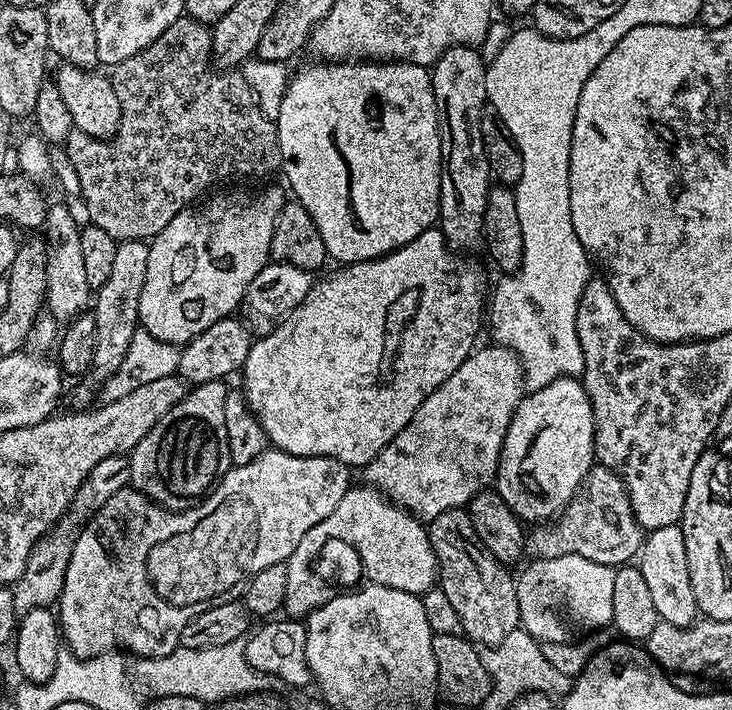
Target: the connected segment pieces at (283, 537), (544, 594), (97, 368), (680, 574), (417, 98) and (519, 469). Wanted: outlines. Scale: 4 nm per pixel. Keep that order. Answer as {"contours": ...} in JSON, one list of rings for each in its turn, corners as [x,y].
{"contours":[[[[269,450],[254,458],[254,462],[246,462],[246,466],[229,468],[228,473],[203,500],[193,504],[184,512],[170,512],[131,486],[118,490],[118,494],[114,494],[114,498],[110,498],[106,506],[99,508],[92,519],[80,529],[78,538],[74,542],[74,550],[70,554],[70,566],[66,566],[66,578],[58,601],[58,623],[67,651],[79,656],[81,660],[117,650],[123,650],[134,656],[169,656],[174,649],[180,647],[180,635],[186,622],[190,622],[195,616],[214,606],[239,601],[243,597],[244,587],[248,585],[254,574],[258,574],[258,570],[266,570],[266,566],[285,563],[290,558],[290,554],[294,554],[306,530],[322,522],[322,518],[328,517],[333,512],[334,506],[342,502],[350,487],[348,475],[350,475],[348,465],[338,462],[338,458],[295,456],[279,450]]],[[[582,555],[532,560],[516,578],[521,627],[539,642],[567,644],[578,634],[608,626],[613,618],[612,595],[615,569]]],[[[121,240],[118,251],[114,253],[114,263],[110,269],[110,278],[95,289],[92,317],[98,326],[98,343],[94,346],[94,362],[90,373],[91,379],[103,382],[110,374],[118,370],[122,358],[126,358],[126,350],[130,350],[130,338],[140,328],[138,302],[142,294],[142,286],[146,286],[146,262],[150,262],[148,244],[142,240]]],[[[679,524],[662,526],[645,535],[644,545],[640,547],[638,567],[642,578],[646,578],[646,586],[654,601],[654,610],[658,610],[663,623],[683,628],[696,623],[698,613],[694,589],[690,587],[690,566],[686,566],[686,538],[682,538]]],[[[312,62],[312,63],[316,63],[316,64],[312,64],[312,65],[310,65],[310,66],[309,66],[309,68],[304,68],[304,69],[302,69],[302,70],[301,70],[301,72],[300,72],[300,73],[298,73],[298,74],[297,74],[297,76],[296,76],[296,74],[295,74],[295,75],[293,75],[293,76],[292,76],[292,77],[291,77],[291,79],[289,79],[289,82],[288,82],[288,84],[287,84],[287,88],[286,88],[286,90],[285,90],[285,96],[284,96],[284,97],[283,97],[283,98],[282,98],[282,106],[281,106],[281,110],[280,110],[280,111],[278,111],[278,114],[277,114],[277,116],[276,116],[276,118],[275,118],[275,121],[276,121],[276,133],[277,133],[277,134],[278,134],[278,146],[279,146],[279,147],[280,147],[280,163],[281,163],[281,165],[282,165],[282,176],[285,176],[285,178],[286,178],[286,179],[288,179],[288,184],[289,184],[289,185],[288,185],[288,184],[287,184],[287,187],[288,187],[288,188],[289,188],[289,189],[290,189],[290,192],[291,192],[291,188],[290,188],[290,187],[292,187],[292,192],[293,192],[293,194],[294,194],[294,195],[296,195],[296,196],[293,196],[293,197],[294,197],[294,200],[295,200],[295,203],[297,203],[297,204],[301,204],[301,206],[302,206],[302,207],[304,207],[304,208],[305,208],[305,210],[306,210],[306,211],[308,211],[308,213],[309,213],[309,214],[310,214],[310,218],[314,218],[314,226],[318,226],[318,234],[322,234],[322,242],[323,242],[323,243],[324,243],[324,245],[325,245],[325,246],[326,246],[326,250],[327,250],[327,251],[328,251],[328,254],[329,254],[329,257],[331,257],[331,259],[332,259],[332,260],[333,260],[333,261],[334,261],[334,260],[335,260],[335,259],[336,259],[336,260],[340,260],[340,261],[336,261],[336,262],[339,262],[339,263],[340,263],[340,264],[341,264],[341,265],[345,265],[345,264],[357,264],[357,263],[358,263],[358,262],[362,262],[362,261],[363,261],[363,260],[376,260],[376,259],[377,259],[377,258],[378,258],[378,257],[380,257],[380,256],[385,256],[385,254],[386,254],[386,253],[388,253],[388,252],[395,252],[395,251],[396,251],[396,249],[397,249],[397,248],[402,248],[402,247],[404,247],[404,245],[405,245],[405,244],[409,244],[409,243],[410,243],[410,242],[414,242],[414,238],[418,238],[418,234],[422,234],[422,233],[423,233],[423,232],[425,232],[425,230],[427,230],[427,228],[430,228],[430,227],[433,227],[433,225],[435,225],[435,224],[436,224],[436,223],[437,223],[437,221],[439,221],[439,218],[440,218],[440,123],[439,123],[439,122],[438,122],[438,114],[437,114],[437,113],[436,113],[436,99],[435,99],[435,98],[434,98],[434,86],[433,86],[433,85],[432,85],[432,74],[431,74],[431,71],[429,71],[429,69],[426,69],[426,68],[423,68],[423,67],[422,67],[422,66],[418,66],[418,65],[417,65],[417,64],[406,64],[406,63],[403,63],[403,62]]],[[[564,376],[560,380],[550,382],[550,386],[542,386],[535,390],[529,391],[524,399],[520,401],[520,405],[516,407],[516,412],[512,416],[510,426],[506,430],[506,438],[504,439],[504,449],[500,455],[500,465],[496,471],[494,481],[494,490],[502,498],[502,502],[506,502],[506,506],[510,506],[510,510],[514,510],[514,514],[520,517],[521,521],[536,520],[532,522],[548,522],[560,515],[570,501],[576,497],[578,489],[587,481],[588,472],[594,467],[596,460],[596,423],[594,422],[594,414],[590,406],[590,398],[586,394],[583,383],[579,379]]]]}

